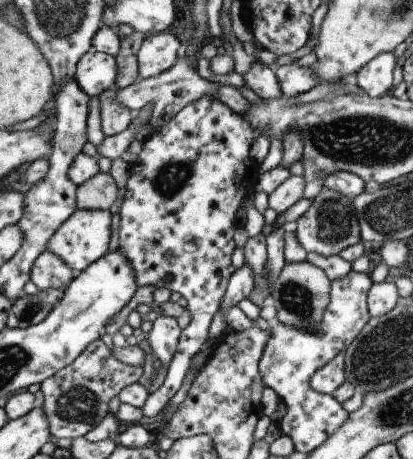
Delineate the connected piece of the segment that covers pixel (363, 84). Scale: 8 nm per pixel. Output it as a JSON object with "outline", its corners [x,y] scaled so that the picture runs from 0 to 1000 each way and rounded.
{"outline":[[[952,113],[920,115],[877,142],[855,163],[852,179],[896,214],[932,207],[947,194],[947,157],[956,137]]]}

